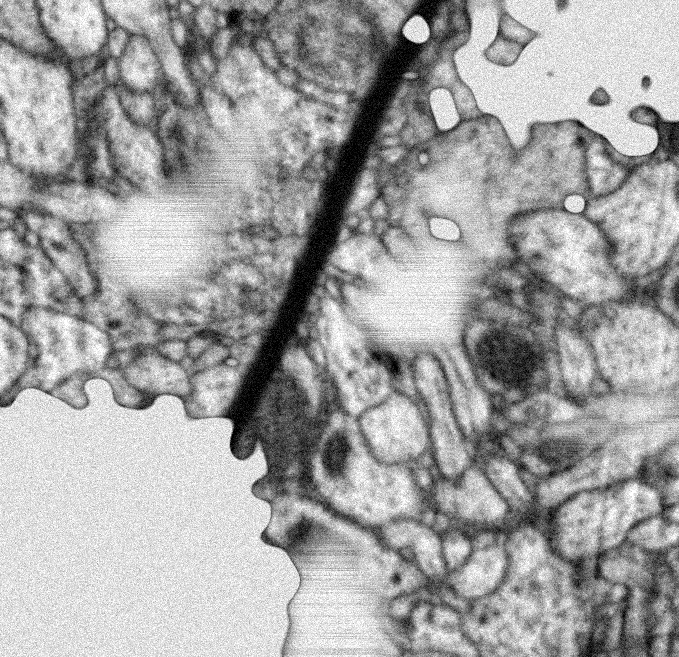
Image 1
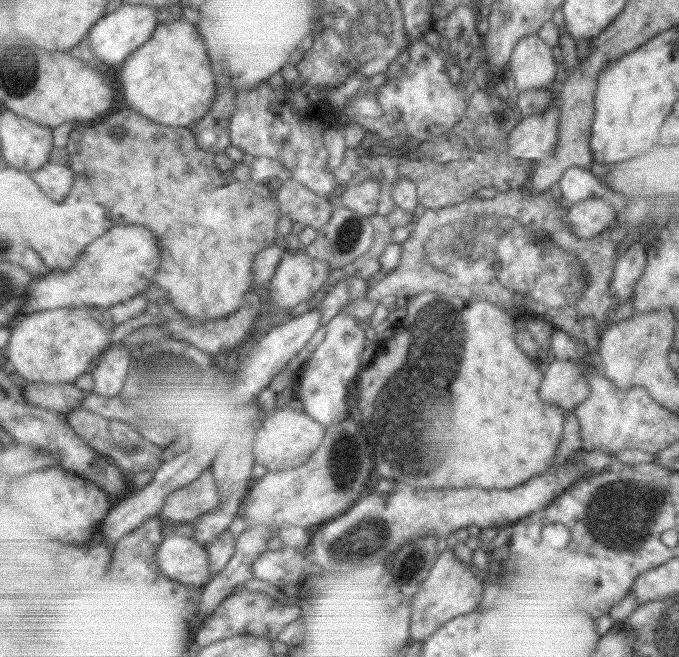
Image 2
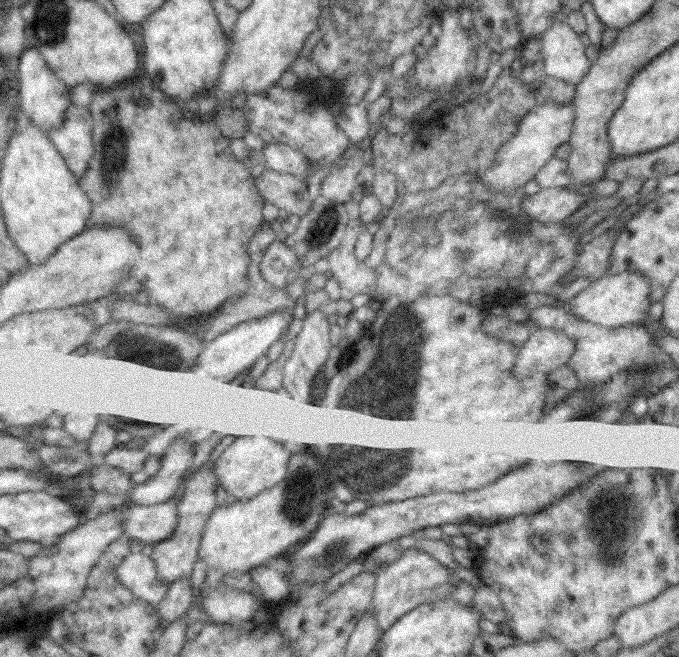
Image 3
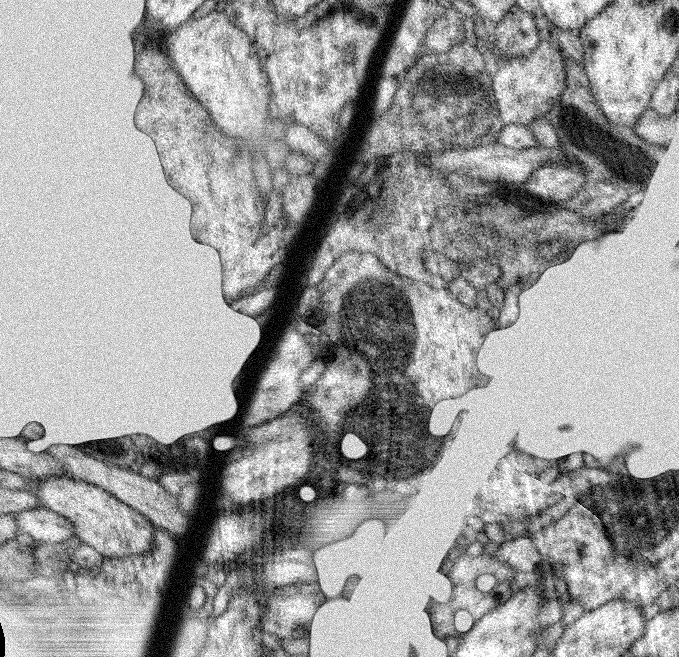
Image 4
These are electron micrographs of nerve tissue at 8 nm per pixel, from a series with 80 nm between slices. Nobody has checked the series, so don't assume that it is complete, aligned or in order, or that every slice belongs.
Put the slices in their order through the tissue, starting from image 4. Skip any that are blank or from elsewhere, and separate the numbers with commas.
4, 1, 2, 3

